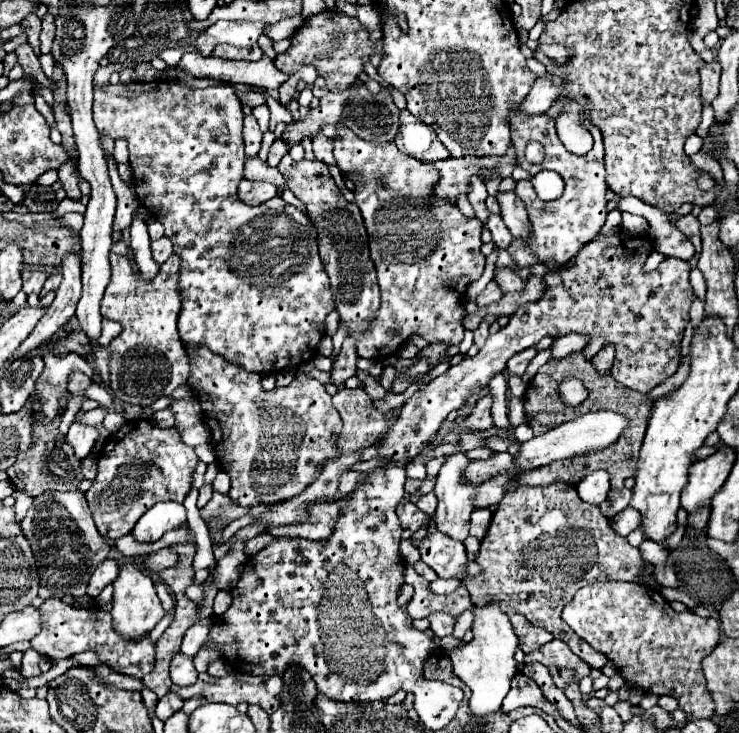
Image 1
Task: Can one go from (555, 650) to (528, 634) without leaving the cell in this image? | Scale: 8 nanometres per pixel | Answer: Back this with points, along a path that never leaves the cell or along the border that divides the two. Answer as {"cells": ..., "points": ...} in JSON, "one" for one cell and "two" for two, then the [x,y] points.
{"cells":"two","points":[[526,655],[538,650],[543,644],[554,640],[554,638]]}

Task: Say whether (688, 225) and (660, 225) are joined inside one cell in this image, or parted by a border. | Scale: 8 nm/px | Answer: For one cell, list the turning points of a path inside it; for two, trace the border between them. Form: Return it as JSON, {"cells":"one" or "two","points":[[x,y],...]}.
{"cells":"two","points":[[675,224],[693,243],[697,254]]}

